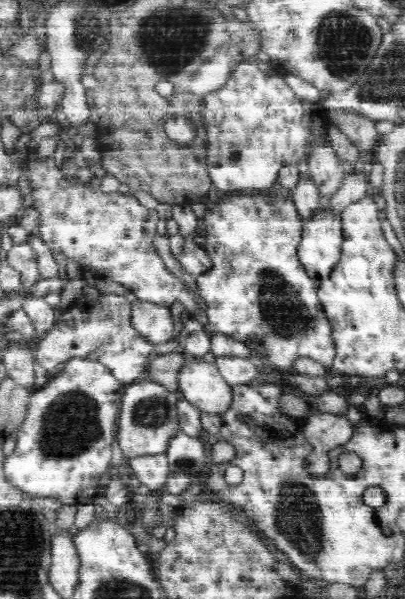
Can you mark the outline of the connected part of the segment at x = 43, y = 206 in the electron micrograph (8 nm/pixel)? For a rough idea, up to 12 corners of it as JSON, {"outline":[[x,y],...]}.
{"outline":[[53,156],[22,163],[36,235],[138,300],[179,301],[208,325],[152,239],[132,192],[68,181]]}

